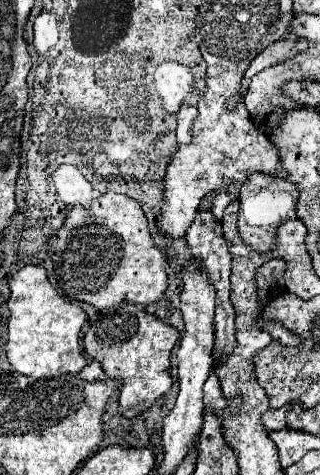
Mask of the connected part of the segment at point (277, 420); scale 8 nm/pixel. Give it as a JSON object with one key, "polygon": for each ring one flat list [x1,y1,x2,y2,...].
{"polygon":[[290,401,290,403,286,403,286,405,280,407,280,409,268,409,268,411,262,415,264,427,266,427,268,431,290,429,288,423,286,423,286,415,288,415,290,409,294,409,294,407,298,407,298,405,300,405,300,401]]}

